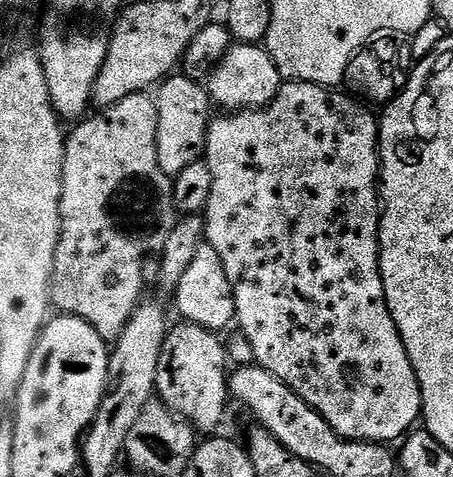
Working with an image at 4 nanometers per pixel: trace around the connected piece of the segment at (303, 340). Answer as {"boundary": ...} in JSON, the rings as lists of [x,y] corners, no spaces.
{"boundary":[[[288,81],[281,86],[270,105],[259,107],[257,111],[224,113],[221,119],[213,118],[208,124],[204,159],[210,169],[210,177],[214,177],[214,185],[210,185],[208,206],[204,208],[202,218],[205,240],[214,253],[222,257],[226,277],[230,277],[239,334],[250,341],[252,358],[258,366],[302,397],[302,401],[314,408],[344,439],[352,439],[356,443],[392,445],[395,439],[403,440],[417,426],[422,415],[422,397],[414,365],[410,365],[398,325],[394,325],[394,317],[386,305],[380,276],[380,124],[377,116],[372,116],[366,108],[359,98],[343,90],[320,87],[317,83]]]}

